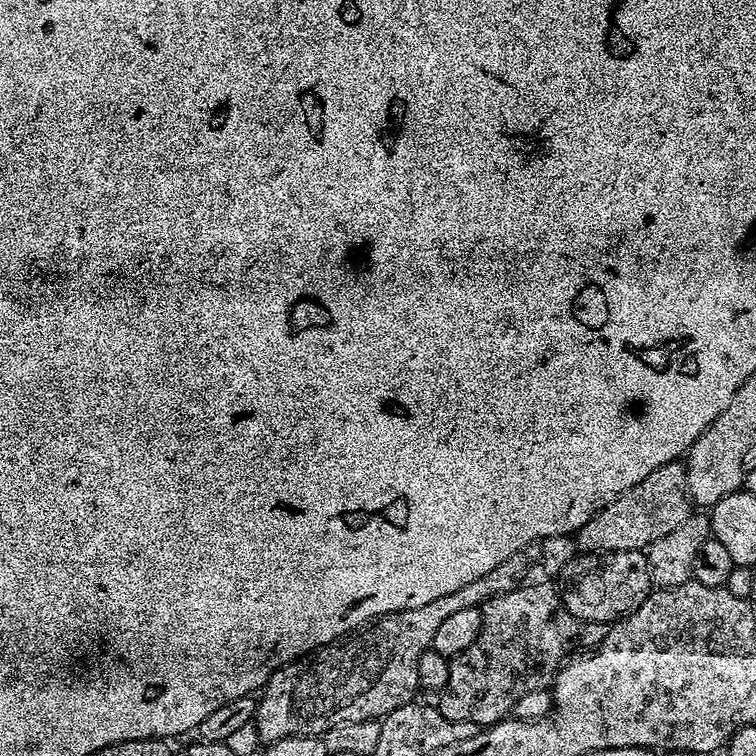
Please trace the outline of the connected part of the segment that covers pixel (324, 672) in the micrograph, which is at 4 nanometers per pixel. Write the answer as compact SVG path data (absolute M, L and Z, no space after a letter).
M571 535L551 536L530 542L530 546L522 546L522 550L510 554L502 566L494 566L490 574L461 586L454 594L446 594L443 598L434 598L434 602L426 602L426 606L418 606L414 610L398 610L385 616L379 616L368 623L340 636L328 644L316 648L299 660L280 668L268 679L258 696L254 732L264 739L265 745L278 742L291 736L323 737L330 726L338 726L338 722L362 722L363 720L380 720L389 716L398 706L406 706L417 699L416 692L420 688L418 682L418 662L422 654L429 651L434 642L434 634L438 625L457 610L480 608L486 601L495 596L510 594L510 590L522 590L526 586L538 586L555 581L560 571L578 555L575 539Z

